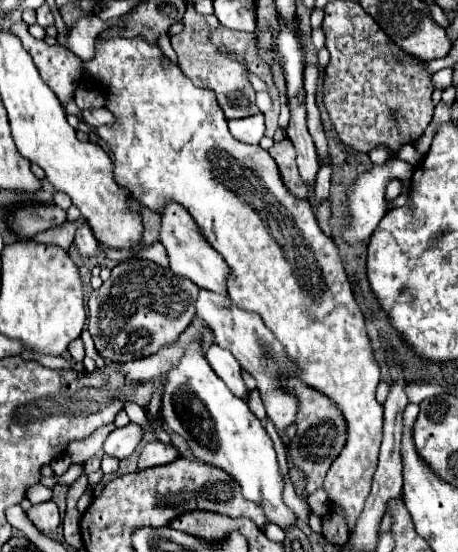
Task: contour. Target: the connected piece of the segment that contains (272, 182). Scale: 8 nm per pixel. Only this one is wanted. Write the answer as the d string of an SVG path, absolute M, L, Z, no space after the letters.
M138 36L112 38L106 42L100 40L96 42L94 60L84 62L84 74L96 78L104 88L108 88L106 108L116 116L114 126L98 128L98 136L106 140L114 156L114 178L150 210L160 212L168 200L174 200L190 212L206 240L222 254L230 268L226 284L232 302L242 310L258 312L264 324L284 344L288 356L298 360L300 380L326 394L342 410L348 422L348 442L328 470L324 488L328 492L328 500L344 508L348 526L352 528L370 494L384 418L382 406L376 402L380 368L366 334L364 316L354 300L352 286L338 256L338 248L318 228L310 202L294 196L286 188L274 158L258 144L244 144L230 134L214 92L196 88L192 80L186 78L184 72L172 62L164 68L160 58L160 48Z

